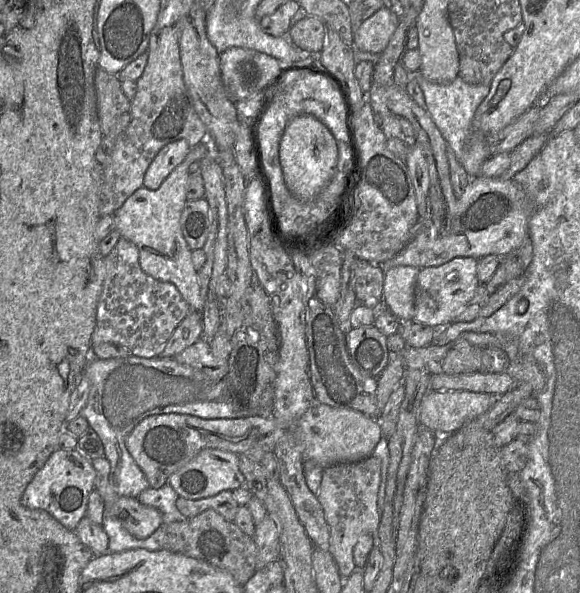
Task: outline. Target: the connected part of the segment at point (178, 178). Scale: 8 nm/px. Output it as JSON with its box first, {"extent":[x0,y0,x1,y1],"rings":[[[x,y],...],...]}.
{"extent":[115,132,212,312],"rings":[[[208,132],[208,136],[207,136],[206,140],[195,145],[194,147],[191,147],[190,152],[187,154],[184,161],[175,170],[173,170],[169,174],[169,176],[164,180],[164,182],[161,184],[161,186],[157,190],[150,190],[150,189],[146,188],[145,186],[142,186],[141,188],[137,189],[130,197],[128,197],[128,199],[124,202],[124,204],[115,213],[115,229],[119,232],[121,237],[128,239],[133,244],[135,244],[135,246],[138,248],[139,264],[140,264],[140,267],[143,270],[143,272],[158,281],[168,282],[168,283],[173,284],[178,289],[178,291],[180,292],[183,299],[190,305],[191,310],[198,311],[198,312],[201,312],[204,307],[204,299],[201,295],[200,284],[199,284],[199,280],[198,280],[198,272],[195,270],[195,267],[194,267],[193,261],[192,261],[192,250],[189,248],[189,246],[183,236],[183,233],[182,233],[181,215],[182,215],[185,203],[187,202],[187,197],[186,197],[187,184],[188,184],[188,179],[190,176],[189,166],[193,162],[201,161],[201,159],[203,159],[205,156],[210,154],[211,150],[212,150],[211,136],[209,135],[209,132]]]}

